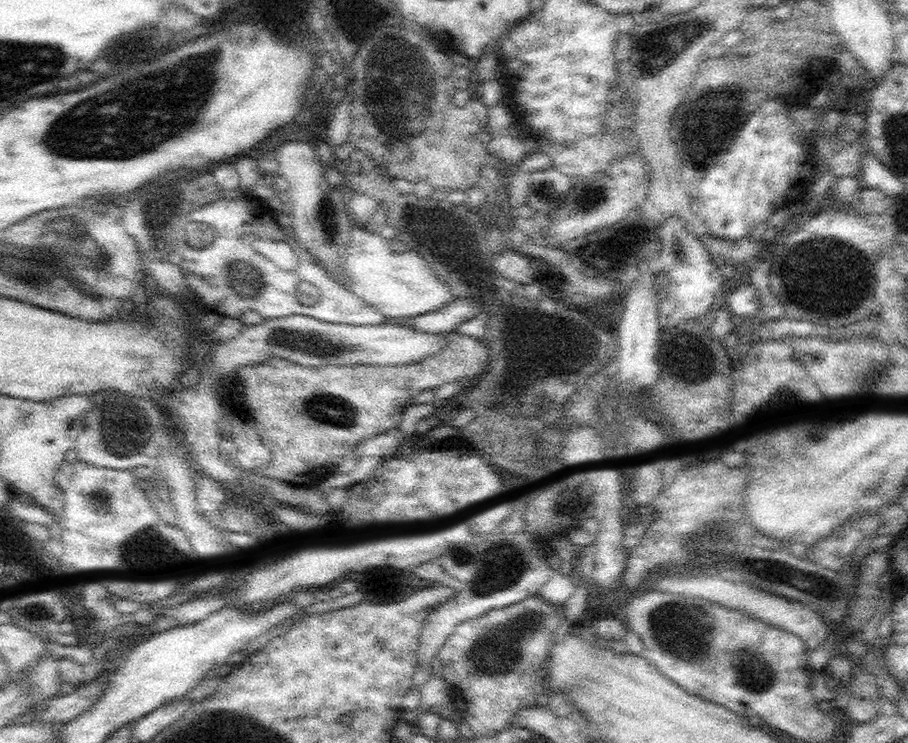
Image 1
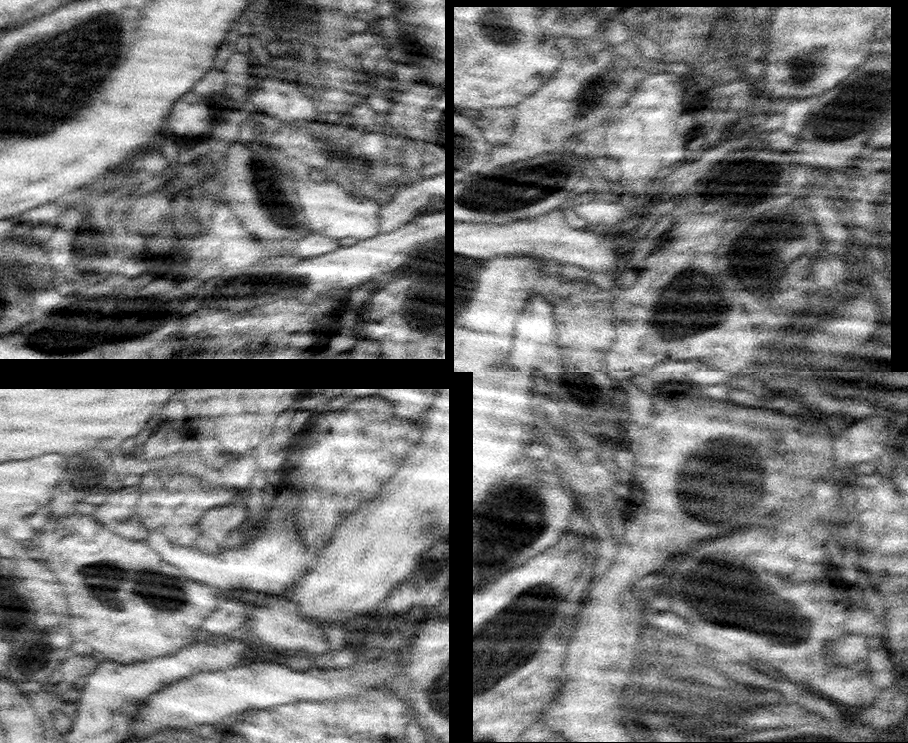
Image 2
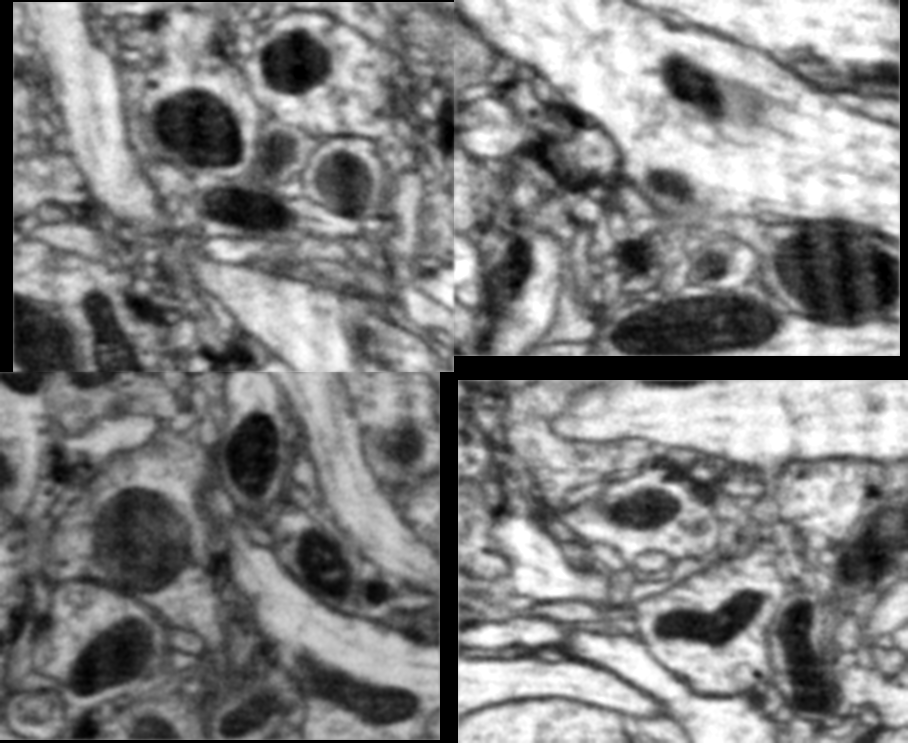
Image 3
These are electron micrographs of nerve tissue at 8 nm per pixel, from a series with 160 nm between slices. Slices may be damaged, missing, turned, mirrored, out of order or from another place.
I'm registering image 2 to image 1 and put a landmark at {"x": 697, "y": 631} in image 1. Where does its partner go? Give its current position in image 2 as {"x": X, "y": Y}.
{"x": 723, "y": 586}

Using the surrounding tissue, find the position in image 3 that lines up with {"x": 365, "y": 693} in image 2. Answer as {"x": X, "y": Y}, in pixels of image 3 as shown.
{"x": 486, "y": 689}

